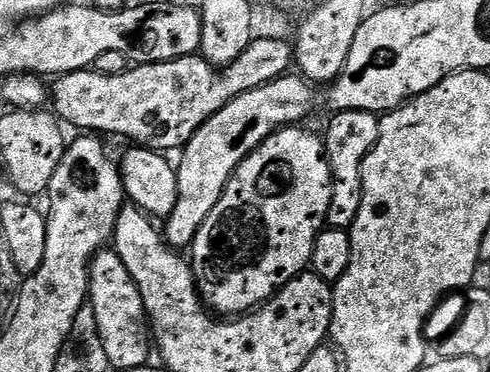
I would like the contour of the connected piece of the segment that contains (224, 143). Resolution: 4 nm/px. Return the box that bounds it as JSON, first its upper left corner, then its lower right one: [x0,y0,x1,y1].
[164,75,315,251]

